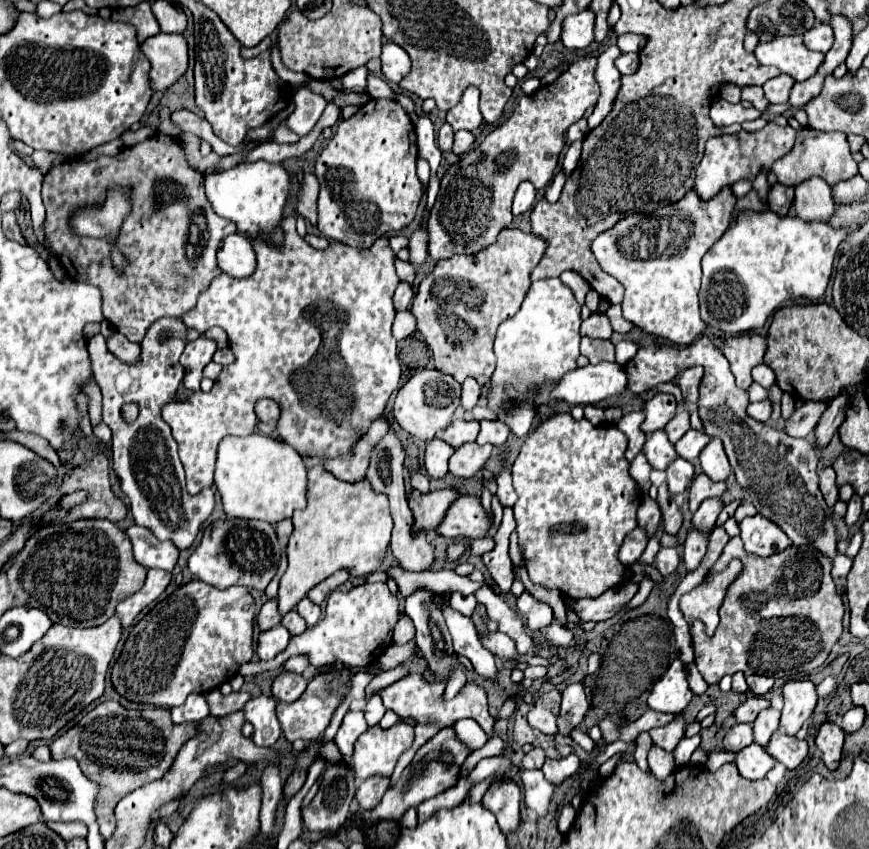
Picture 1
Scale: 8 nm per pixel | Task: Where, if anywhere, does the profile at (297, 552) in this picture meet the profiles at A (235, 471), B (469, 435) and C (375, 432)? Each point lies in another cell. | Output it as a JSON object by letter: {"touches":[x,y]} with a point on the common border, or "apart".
{"A":{"touches":[307,493]},"B":"apart","C":{"touches":[339,477]}}

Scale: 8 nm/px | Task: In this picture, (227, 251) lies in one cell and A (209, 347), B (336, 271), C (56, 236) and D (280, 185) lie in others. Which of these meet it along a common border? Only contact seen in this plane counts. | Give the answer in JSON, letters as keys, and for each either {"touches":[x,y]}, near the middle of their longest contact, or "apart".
{"A":"apart","B":{"touches":[253,271]},"C":{"touches":[219,248]},"D":{"touches":[246,235]}}

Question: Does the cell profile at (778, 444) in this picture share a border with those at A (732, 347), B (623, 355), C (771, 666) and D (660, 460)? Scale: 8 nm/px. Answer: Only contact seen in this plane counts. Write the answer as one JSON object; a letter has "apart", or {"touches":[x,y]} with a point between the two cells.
{"A":{"touches":[731,371]},"B":{"touches":[633,357]},"C":{"touches":[814,549]},"D":"apart"}

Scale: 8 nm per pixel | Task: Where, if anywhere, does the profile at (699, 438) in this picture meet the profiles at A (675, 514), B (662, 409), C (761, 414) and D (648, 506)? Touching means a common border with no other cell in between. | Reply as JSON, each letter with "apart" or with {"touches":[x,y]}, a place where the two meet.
{"A":"apart","B":"apart","C":"apart","D":"apart"}

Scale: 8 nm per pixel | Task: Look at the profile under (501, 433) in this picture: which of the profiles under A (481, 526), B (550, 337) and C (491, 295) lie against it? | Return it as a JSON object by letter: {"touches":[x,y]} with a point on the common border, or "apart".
{"A":"apart","B":{"touches":[505,424]},"C":"apart"}

